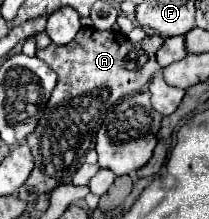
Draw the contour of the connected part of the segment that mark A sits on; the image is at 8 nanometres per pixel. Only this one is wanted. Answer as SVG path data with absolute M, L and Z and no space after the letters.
M81 28L69 44L49 44L47 48L37 50L37 58L57 72L59 82L47 102L37 130L27 136L27 144L35 156L35 168L19 188L21 200L35 202L41 194L51 192L59 184L71 182L73 174L85 162L91 140L101 128L109 108L113 108L121 98L141 92L141 88L163 70L155 58L161 44L163 38L159 34L151 34L141 42L129 42L113 30L99 32L95 28Z

